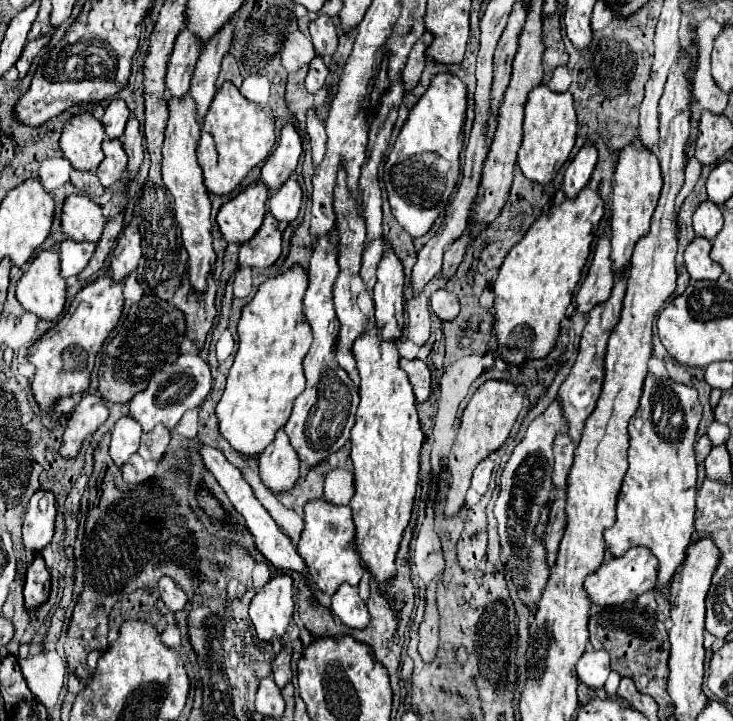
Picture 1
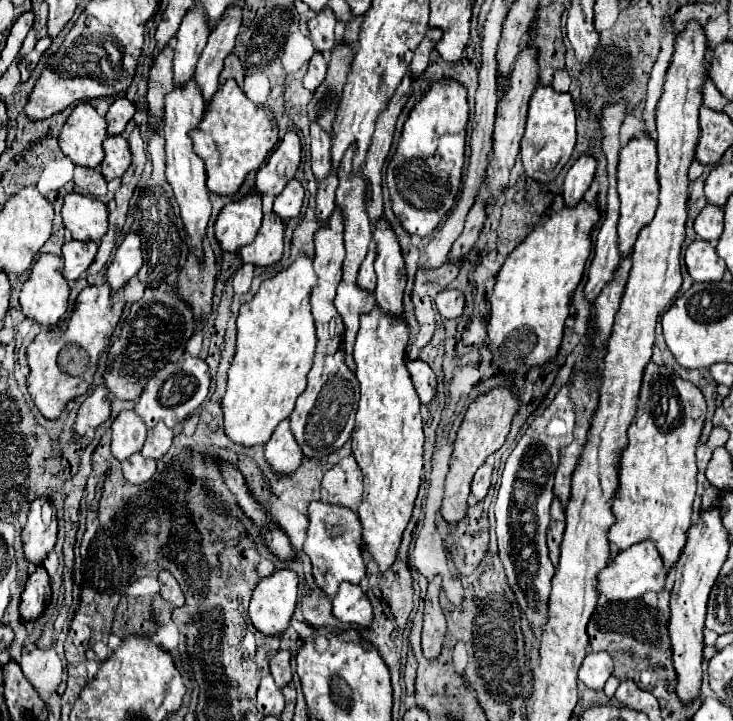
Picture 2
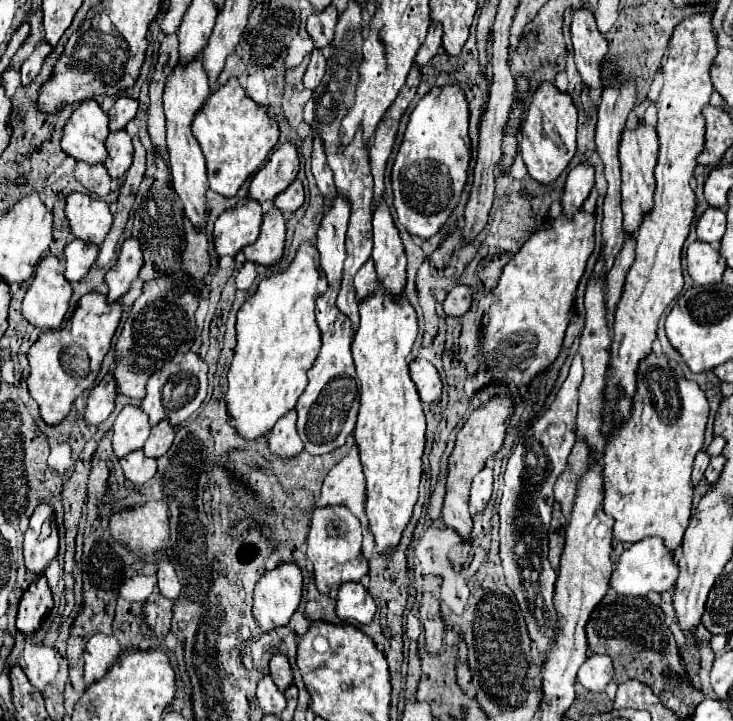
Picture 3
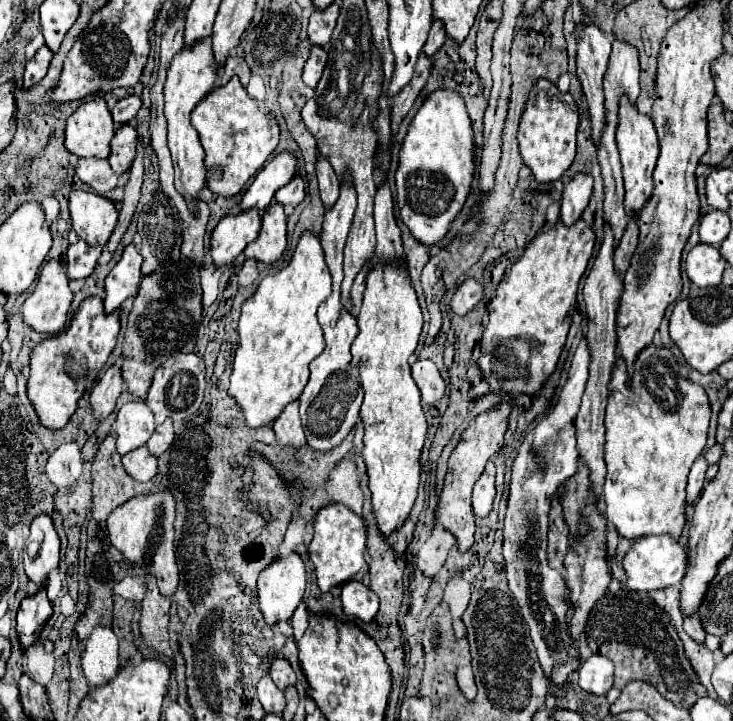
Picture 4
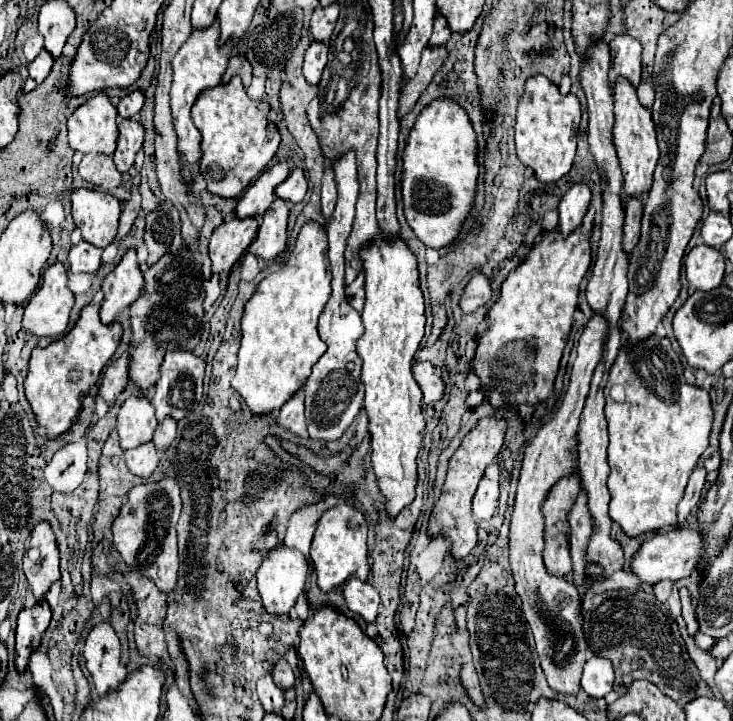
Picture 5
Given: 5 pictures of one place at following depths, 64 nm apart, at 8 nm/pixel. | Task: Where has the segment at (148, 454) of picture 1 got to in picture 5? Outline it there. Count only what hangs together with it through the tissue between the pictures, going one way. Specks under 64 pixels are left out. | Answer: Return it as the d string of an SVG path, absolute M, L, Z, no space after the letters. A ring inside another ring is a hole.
M166 416L166 418L158 424L158 428L156 428L156 432L154 432L154 438L152 438L152 442L156 444L156 450L158 450L158 452L164 452L164 450L174 442L174 438L176 438L176 426L178 426L178 422L172 420L170 416Z

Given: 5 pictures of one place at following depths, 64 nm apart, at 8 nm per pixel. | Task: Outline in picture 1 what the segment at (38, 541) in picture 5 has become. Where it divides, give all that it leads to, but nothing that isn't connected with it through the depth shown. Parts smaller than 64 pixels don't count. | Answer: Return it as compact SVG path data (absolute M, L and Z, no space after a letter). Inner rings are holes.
M36 492L30 498L26 516L24 516L24 526L22 526L22 536L24 536L24 546L32 554L40 554L54 536L54 518L56 518L56 508L48 504L46 512L40 510L40 500L42 496L52 496L52 492Z

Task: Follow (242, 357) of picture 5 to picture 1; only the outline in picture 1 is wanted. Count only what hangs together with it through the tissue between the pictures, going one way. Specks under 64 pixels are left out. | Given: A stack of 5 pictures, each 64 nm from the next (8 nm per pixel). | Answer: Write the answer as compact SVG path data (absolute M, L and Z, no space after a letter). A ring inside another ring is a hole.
M300 264L290 270L278 274L276 278L260 284L256 296L242 308L242 316L238 320L238 352L234 356L234 364L228 372L226 390L216 406L216 414L220 420L220 434L242 454L262 454L264 448L274 440L274 432L282 428L292 412L292 404L296 396L304 390L304 356L312 346L312 328L306 322L302 300L308 290L308 270Z

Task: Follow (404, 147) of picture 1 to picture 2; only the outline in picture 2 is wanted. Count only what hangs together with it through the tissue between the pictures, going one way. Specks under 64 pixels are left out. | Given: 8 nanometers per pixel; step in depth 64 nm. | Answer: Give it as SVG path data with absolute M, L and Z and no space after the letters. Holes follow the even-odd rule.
M440 80L432 84L426 96L410 112L396 154L386 170L392 210L406 232L422 238L430 236L454 208L466 162L466 124L466 88L456 80Z

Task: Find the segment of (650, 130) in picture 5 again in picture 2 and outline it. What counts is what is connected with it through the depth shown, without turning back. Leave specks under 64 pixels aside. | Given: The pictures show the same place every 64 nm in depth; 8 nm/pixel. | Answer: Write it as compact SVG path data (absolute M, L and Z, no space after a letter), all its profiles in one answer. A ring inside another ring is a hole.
M648 132L632 138L620 150L620 164L618 164L618 194L620 194L620 222L618 222L618 236L620 236L620 254L626 256L632 252L638 232L652 220L656 206L658 206L658 180L656 180L656 140L648 136Z

